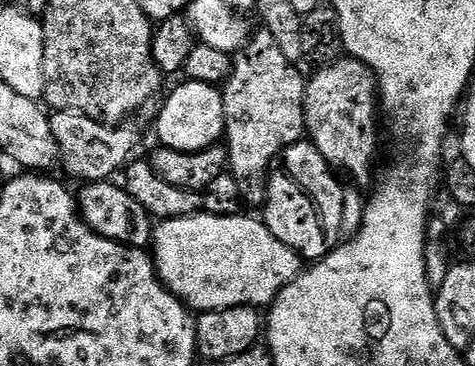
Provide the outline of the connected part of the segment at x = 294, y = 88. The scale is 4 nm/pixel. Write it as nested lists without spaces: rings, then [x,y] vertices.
[[[265,30],[255,31],[242,47],[242,51],[233,57],[230,74],[221,89],[226,123],[224,147],[230,159],[228,175],[236,178],[236,186],[240,186],[243,205],[250,207],[251,204],[258,209],[265,205],[266,184],[270,180],[270,170],[274,166],[274,161],[293,144],[303,143],[307,135],[304,110],[307,77],[301,76],[298,71],[299,69],[291,64],[288,58],[284,58],[280,46],[276,46],[276,38],[272,38],[272,34],[268,34]]]

